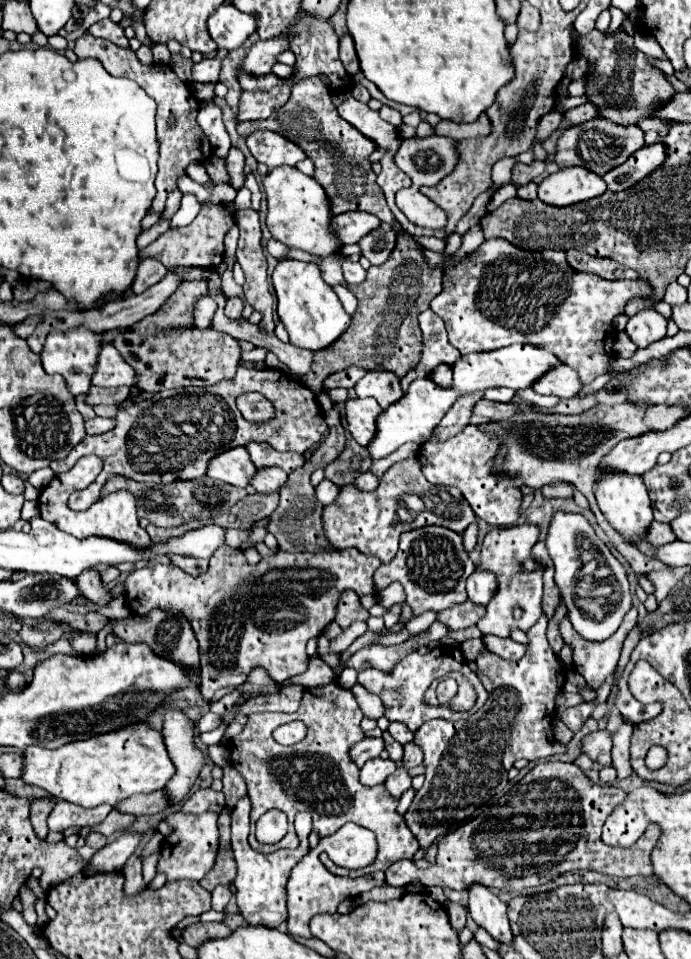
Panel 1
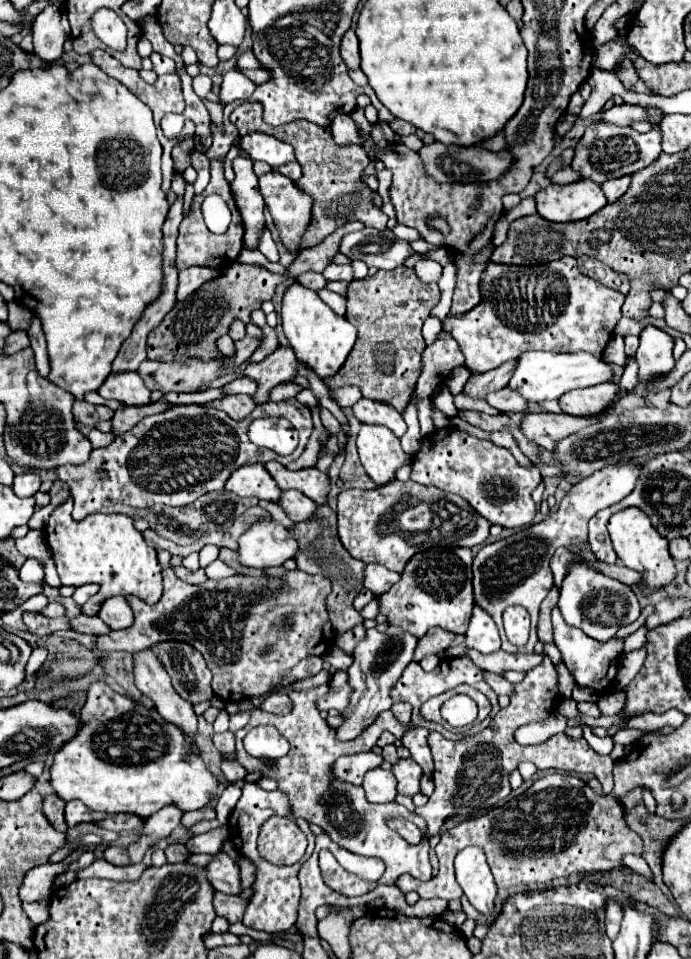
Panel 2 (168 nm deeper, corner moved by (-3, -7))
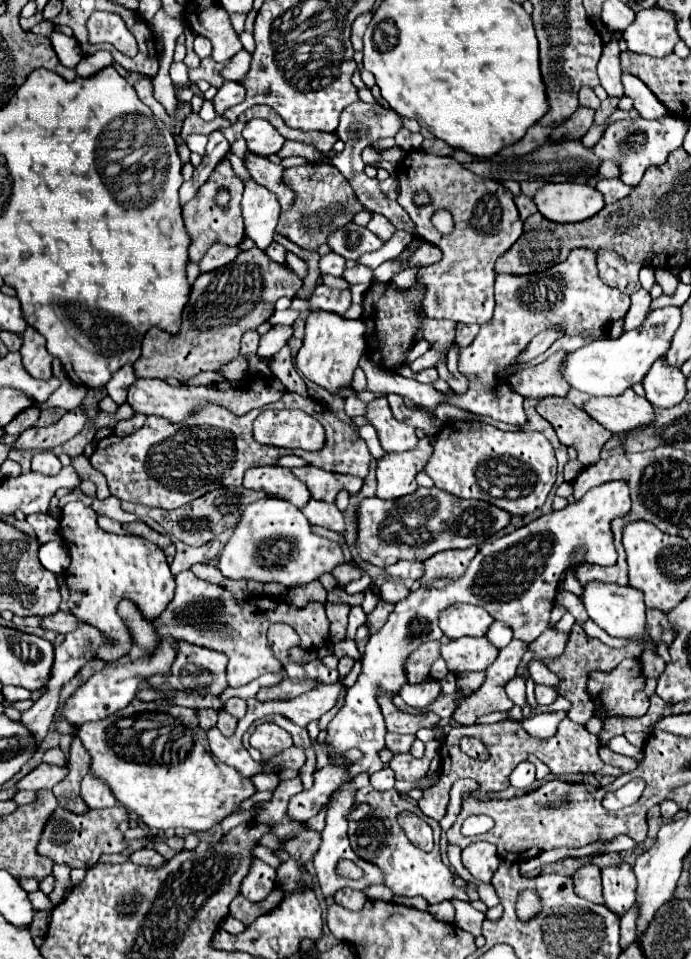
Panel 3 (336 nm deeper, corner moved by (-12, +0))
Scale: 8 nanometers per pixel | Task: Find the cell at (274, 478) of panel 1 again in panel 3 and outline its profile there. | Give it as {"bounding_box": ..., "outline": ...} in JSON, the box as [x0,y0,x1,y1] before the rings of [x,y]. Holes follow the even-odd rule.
{"bounding_box":[300,498,344,534],"outline":[[[310,498],[308,504],[300,510],[310,520],[310,524],[318,524],[328,530],[336,530],[336,532],[344,534],[344,518],[342,518],[340,510],[336,508],[336,504]]]}

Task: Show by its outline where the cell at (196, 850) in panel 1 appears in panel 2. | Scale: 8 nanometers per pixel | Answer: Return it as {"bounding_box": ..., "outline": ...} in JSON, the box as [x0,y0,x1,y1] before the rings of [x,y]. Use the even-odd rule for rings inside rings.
{"bounding_box":[207,853,241,895],"outline":[[[217,853],[217,857],[207,865],[207,877],[209,877],[211,885],[215,887],[215,891],[221,891],[227,895],[241,893],[239,865],[225,853]]]}

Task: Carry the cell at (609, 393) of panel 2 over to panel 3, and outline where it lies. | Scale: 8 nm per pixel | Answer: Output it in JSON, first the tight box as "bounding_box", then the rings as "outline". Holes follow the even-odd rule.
{"bounding_box":[584,388,652,432],"outline":[[[630,388],[620,396],[600,396],[584,402],[584,412],[590,414],[610,432],[632,430],[642,424],[652,424],[652,404]]]}

